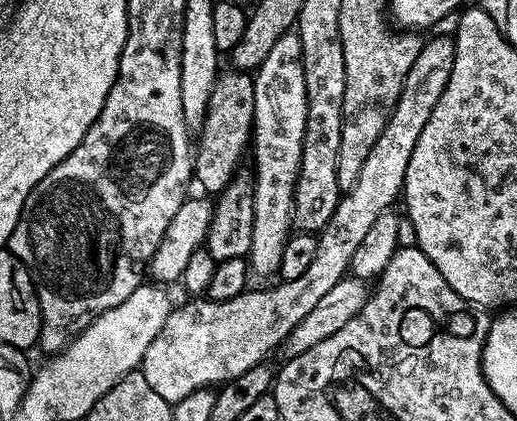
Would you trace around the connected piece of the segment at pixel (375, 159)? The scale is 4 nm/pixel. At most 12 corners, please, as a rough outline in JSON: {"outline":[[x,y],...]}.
{"outline":[[423,41],[304,276],[171,309],[140,373],[168,403],[265,363],[399,201],[452,76]]}

